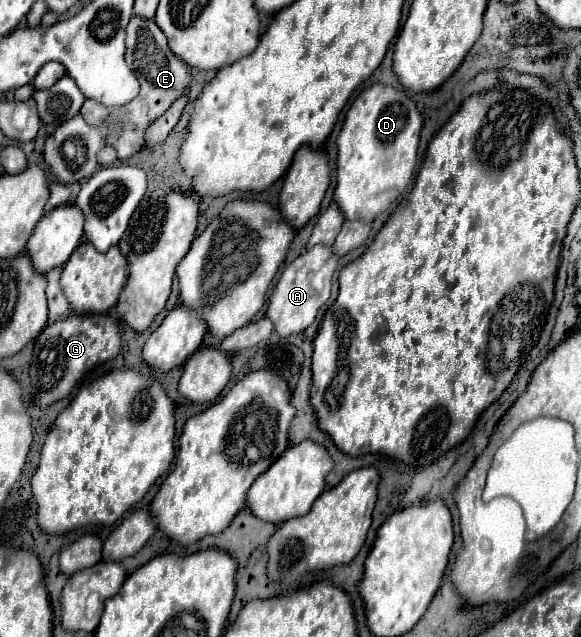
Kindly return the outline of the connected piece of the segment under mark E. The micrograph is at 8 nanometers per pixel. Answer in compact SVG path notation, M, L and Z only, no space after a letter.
M132 17L130 25L126 29L126 61L130 63L130 67L136 71L138 79L140 79L140 95L130 101L124 107L104 107L96 101L84 101L82 105L82 115L88 123L92 123L96 127L96 123L104 123L104 119L116 115L116 119L124 119L124 127L120 129L120 135L116 139L112 139L112 145L118 153L118 159L124 161L132 155L136 155L138 151L144 149L144 131L148 129L148 125L160 117L184 91L190 91L194 79L190 75L188 65L178 59L176 55L172 55L166 37L162 35L160 27L156 27L154 19L142 19L142 17Z

